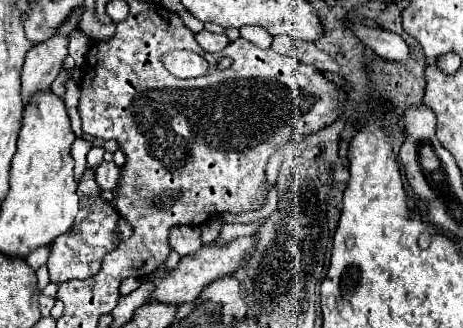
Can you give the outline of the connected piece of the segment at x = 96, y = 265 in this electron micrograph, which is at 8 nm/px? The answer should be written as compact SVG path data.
M87 170L83 174L83 178L79 180L79 186L77 186L77 194L81 198L81 210L75 218L75 226L71 226L71 230L67 230L67 234L61 234L55 240L55 244L51 244L51 254L47 260L49 276L51 276L51 282L55 282L55 284L61 284L61 282L73 280L73 278L83 280L83 278L97 274L97 270L101 268L103 256L107 252L111 252L113 248L117 248L123 240L127 240L133 234L131 228L127 232L121 232L121 226L125 226L121 222L125 222L125 220L99 194L99 188L95 186L95 170Z

